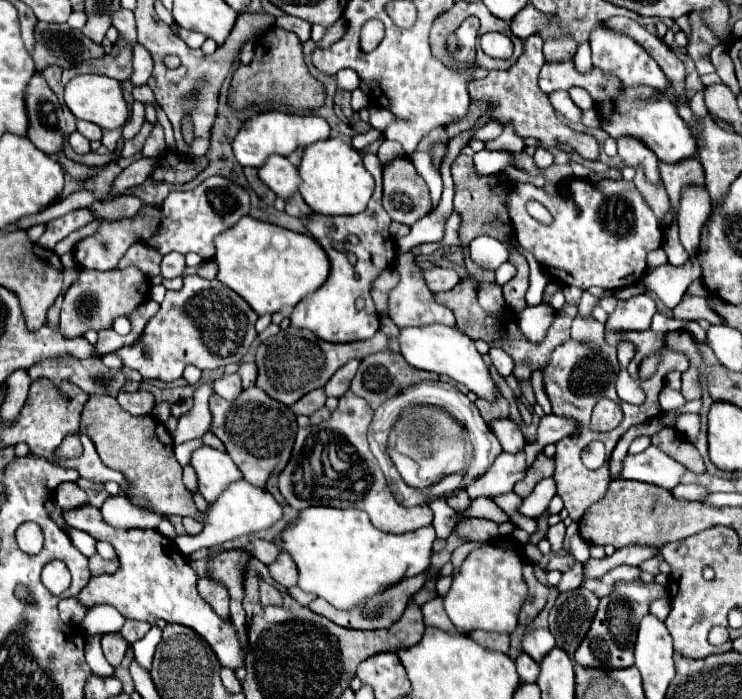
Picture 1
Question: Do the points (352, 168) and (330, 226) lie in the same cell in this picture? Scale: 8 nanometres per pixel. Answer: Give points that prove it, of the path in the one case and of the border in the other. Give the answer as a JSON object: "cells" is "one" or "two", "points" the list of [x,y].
{"cells":"two","points":[[313,214],[325,216],[357,215],[367,209],[375,189],[375,179],[364,167],[363,157]]}

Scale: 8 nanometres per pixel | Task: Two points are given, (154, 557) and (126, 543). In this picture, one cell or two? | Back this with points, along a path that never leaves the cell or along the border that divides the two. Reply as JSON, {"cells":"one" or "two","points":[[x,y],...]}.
{"cells":"one","points":[[136,550]]}

